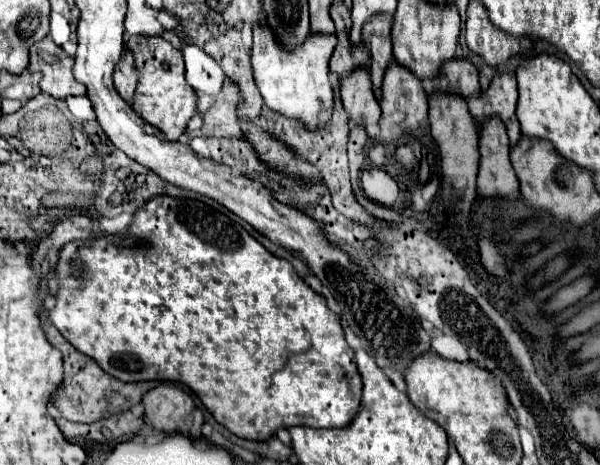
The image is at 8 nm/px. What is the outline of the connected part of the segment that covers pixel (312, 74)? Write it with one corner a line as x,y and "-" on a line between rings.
253,27
251,63
255,71
255,83
269,109
303,121
309,129
321,129
333,113
333,87
329,81
329,59
337,45
335,35
309,35
305,45
297,51
285,51
277,47
273,31
269,27

